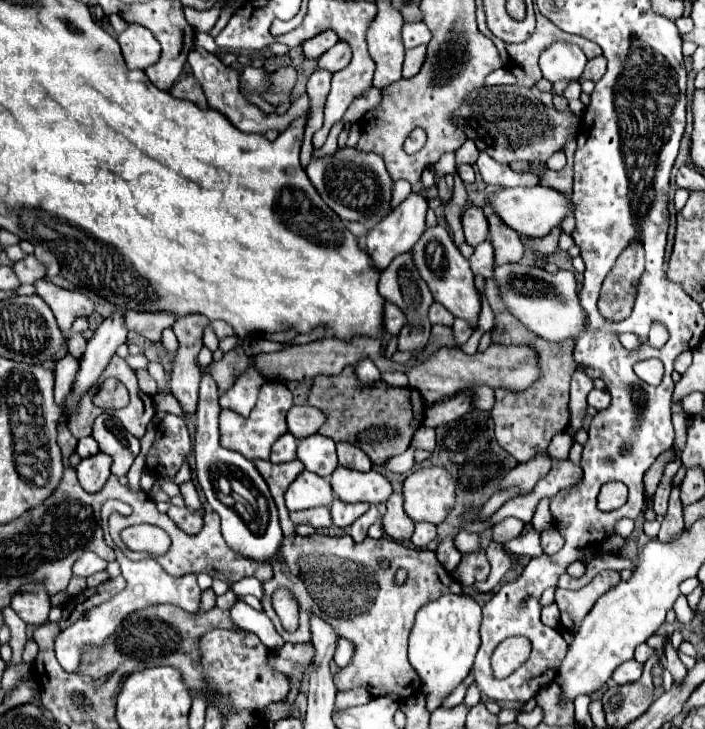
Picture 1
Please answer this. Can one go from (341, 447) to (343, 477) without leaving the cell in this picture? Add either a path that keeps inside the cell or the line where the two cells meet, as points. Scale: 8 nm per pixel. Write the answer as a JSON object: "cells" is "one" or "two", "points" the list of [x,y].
{"cells":"two","points":[[339,465],[344,466],[344,468],[351,468],[352,470],[359,470],[362,472],[369,472],[372,469]]}

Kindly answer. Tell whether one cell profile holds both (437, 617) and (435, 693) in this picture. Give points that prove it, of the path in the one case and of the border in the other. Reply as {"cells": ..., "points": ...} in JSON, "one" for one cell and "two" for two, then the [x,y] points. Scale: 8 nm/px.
{"cells":"one","points":[[442,655]]}

